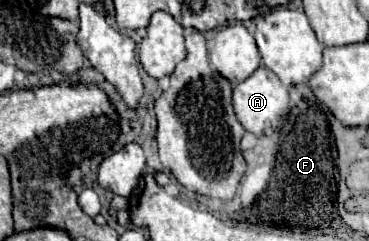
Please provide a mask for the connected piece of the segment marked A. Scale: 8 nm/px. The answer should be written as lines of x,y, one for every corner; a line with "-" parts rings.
258,67
246,81
238,83
234,87
234,95
232,95
232,105
234,105
234,111
236,111
240,125
246,131
254,133
256,137
264,137
264,135
274,133
280,119
288,113
288,101
290,101
288,89
266,67

